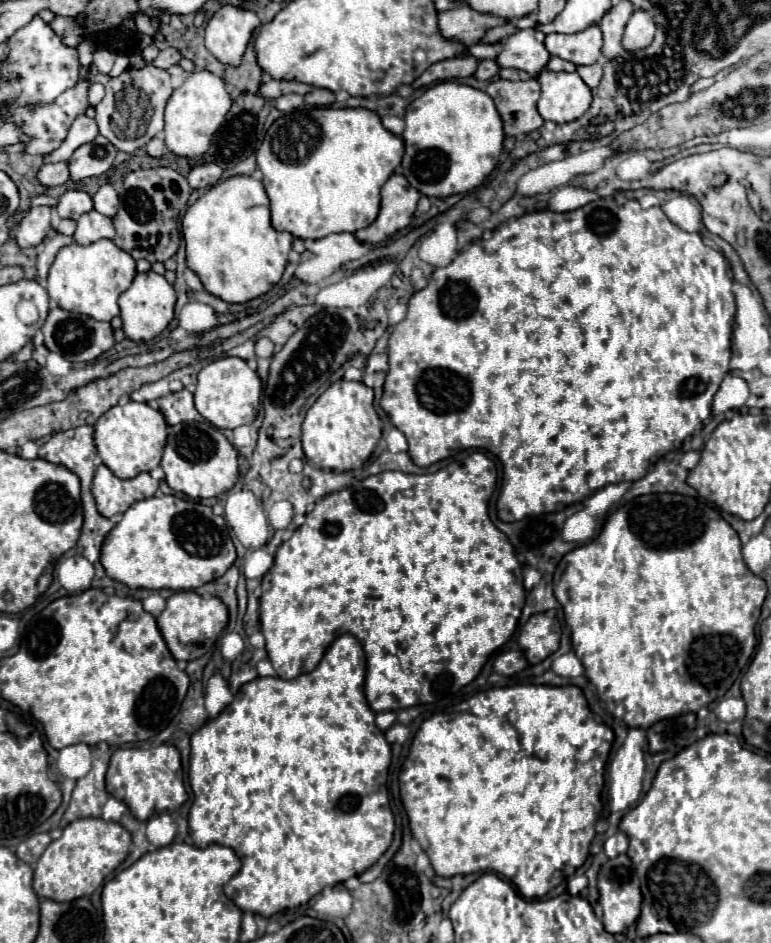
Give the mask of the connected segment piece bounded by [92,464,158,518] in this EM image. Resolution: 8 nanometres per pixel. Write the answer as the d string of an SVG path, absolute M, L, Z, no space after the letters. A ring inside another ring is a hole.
M104 464L96 468L92 482L96 508L106 518L124 514L134 502L154 496L156 490L158 490L158 482L148 472L142 472L130 480L122 480L116 478Z

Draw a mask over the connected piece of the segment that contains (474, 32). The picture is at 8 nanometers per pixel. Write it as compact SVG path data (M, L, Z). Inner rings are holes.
M466 4L440 12L438 14L438 30L446 40L460 42L464 46L478 44L480 36L494 26L504 26L506 20L498 16L486 16L480 12L474 12L472 8L466 8Z

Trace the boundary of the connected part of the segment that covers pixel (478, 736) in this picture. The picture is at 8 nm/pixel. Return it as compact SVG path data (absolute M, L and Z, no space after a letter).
M520 684L482 690L470 700L465 700L424 720L412 740L410 756L406 758L400 772L400 794L402 794L404 810L410 818L412 836L414 838L418 836L418 844L428 854L430 864L438 876L452 878L456 874L472 874L472 872L490 870L508 878L524 898L528 900L542 898L552 888L558 886L560 876L562 880L572 876L576 868L580 868L588 858L588 848L594 838L594 824L602 810L600 792L604 786L604 768L606 768L613 742L612 728L594 720L594 714L588 708L588 702L578 686Z

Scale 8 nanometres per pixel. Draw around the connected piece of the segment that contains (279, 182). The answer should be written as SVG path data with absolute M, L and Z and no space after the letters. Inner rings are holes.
M306 108L306 110L296 110L290 112L282 118L278 118L266 132L266 138L262 140L260 148L256 150L256 162L258 162L258 170L262 172L262 184L264 190L270 198L270 212L272 212L272 226L276 230L284 230L290 232L294 238L302 238L302 240L318 240L324 238L328 234L340 234L340 232L358 232L360 228L366 228L374 222L374 218L378 216L378 208L380 208L380 188L384 186L384 182L390 178L390 174L394 172L394 168L400 164L402 160L402 138L390 134L382 122L380 116L376 112L364 110L364 108Z

